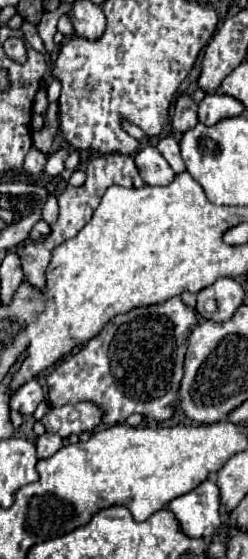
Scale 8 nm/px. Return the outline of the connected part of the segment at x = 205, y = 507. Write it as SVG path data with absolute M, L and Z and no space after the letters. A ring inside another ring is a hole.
M209 480L177 500L171 500L167 508L175 514L183 532L191 538L211 538L221 526L219 488L217 484L209 484Z

